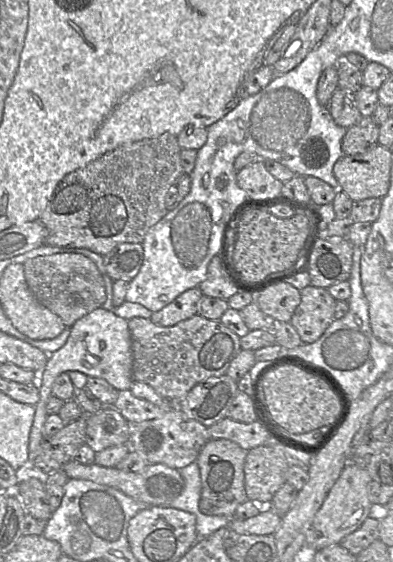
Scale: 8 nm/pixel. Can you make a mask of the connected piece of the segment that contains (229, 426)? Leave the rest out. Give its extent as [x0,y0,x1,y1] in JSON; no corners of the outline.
[208,417,277,450]

